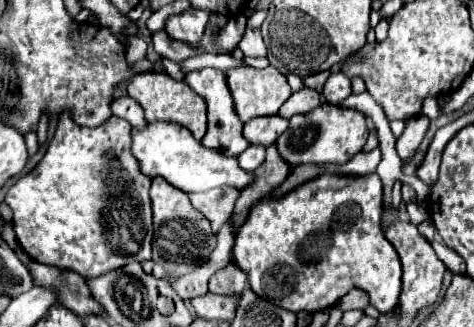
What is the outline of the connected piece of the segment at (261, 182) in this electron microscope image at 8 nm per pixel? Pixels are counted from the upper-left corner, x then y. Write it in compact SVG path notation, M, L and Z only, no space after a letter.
M275 145L267 147L267 159L265 163L253 173L255 179L251 185L247 185L243 191L241 191L241 197L237 199L235 203L235 211L233 211L233 229L237 231L245 217L249 215L247 211L253 207L253 203L265 195L269 195L273 189L277 189L289 175L289 165L279 157Z

